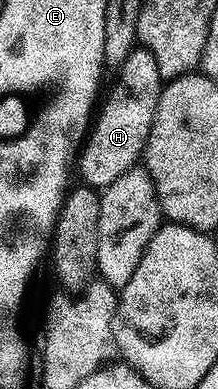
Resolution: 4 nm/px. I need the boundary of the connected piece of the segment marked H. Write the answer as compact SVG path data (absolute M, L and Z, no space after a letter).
M136 48L117 67L118 83L110 95L97 107L88 133L76 158L76 174L85 185L101 192L112 180L120 180L124 172L135 169L146 152L146 141L152 132L152 120L156 116L156 104L164 79L156 72L156 60L144 49Z

